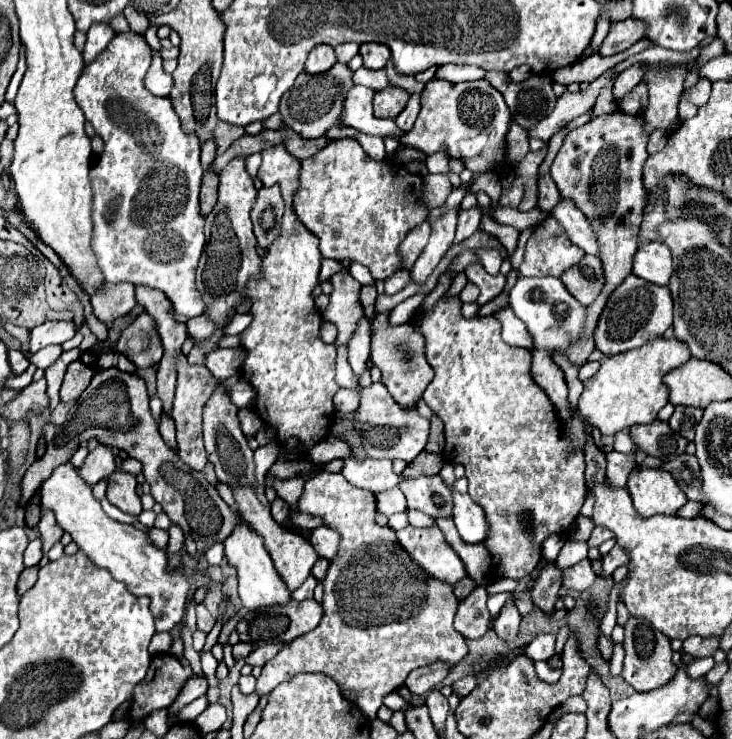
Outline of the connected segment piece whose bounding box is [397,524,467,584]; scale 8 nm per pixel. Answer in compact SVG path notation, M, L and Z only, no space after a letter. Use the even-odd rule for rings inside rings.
M435 524L429 528L405 526L397 530L397 540L415 558L415 562L433 578L457 584L467 576L465 564L447 544L445 534L441 532L439 526Z

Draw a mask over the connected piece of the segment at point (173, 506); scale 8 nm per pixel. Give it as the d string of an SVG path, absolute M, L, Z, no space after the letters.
M95 368L89 386L83 390L77 404L69 410L67 422L61 426L53 442L47 446L45 456L35 460L35 464L27 468L21 482L21 506L27 504L35 490L51 476L51 472L59 464L71 460L79 442L89 438L97 438L101 444L125 450L131 458L143 464L143 476L145 482L151 486L151 496L155 498L155 502L163 506L163 512L171 518L171 522L181 526L181 530L185 532L187 552L191 556L199 558L215 542L225 542L225 538L231 536L233 528L241 524L239 512L231 510L223 502L219 492L201 476L201 472L191 470L185 462L177 458L173 450L165 446L157 430L157 422L151 418L149 412L149 394L145 380L137 374L121 372L119 368Z

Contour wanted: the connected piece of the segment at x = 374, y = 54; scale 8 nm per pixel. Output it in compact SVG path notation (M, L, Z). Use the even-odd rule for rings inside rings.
M361 44L359 46L359 54L363 56L363 62L365 62L365 68L371 68L371 70L379 70L379 68L385 68L387 60L391 58L391 52L387 46L383 44Z

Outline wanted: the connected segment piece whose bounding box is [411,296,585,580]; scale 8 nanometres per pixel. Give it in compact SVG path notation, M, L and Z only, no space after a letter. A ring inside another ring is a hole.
M441 296L437 300L437 304L429 310L423 310L419 312L411 324L417 332L421 332L425 336L425 350L427 350L427 362L433 366L435 370L435 378L431 380L431 384L427 386L425 394L423 394L423 400L427 402L427 406L445 422L445 460L453 462L453 464L463 464L465 466L465 476L469 480L469 496L485 510L487 514L487 520L491 524L491 534L485 542L485 546L489 548L489 554L491 554L491 574L493 576L499 576L499 578L523 578L527 574L531 574L537 564L539 564L539 550L541 550L541 544L543 540L553 534L553 532L559 532L559 534L565 534L569 532L573 520L577 518L583 502L585 502L585 460L583 460L583 450L573 450L573 446L569 446L569 438L565 438L561 434L561 422L557 422L557 414L553 410L553 404L549 402L547 394L533 382L531 378L531 352L525 350L525 348L519 348L519 346L509 346L503 342L501 338L501 324L497 324L497 318L493 316L475 317L473 320L467 320L463 318L461 314L461 298L459 296ZM519 512L529 512L531 514L531 530L523 530L519 526Z

